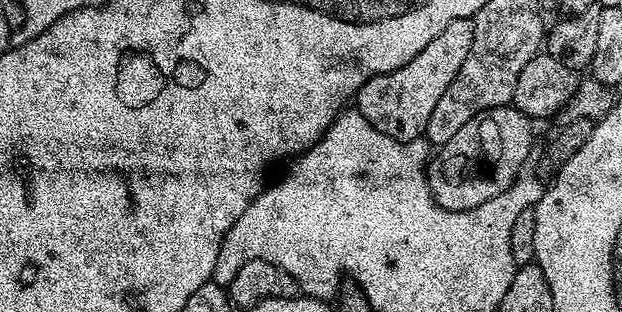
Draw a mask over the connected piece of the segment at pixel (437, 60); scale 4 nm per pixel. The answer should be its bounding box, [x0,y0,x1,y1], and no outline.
[356,18,473,139]

